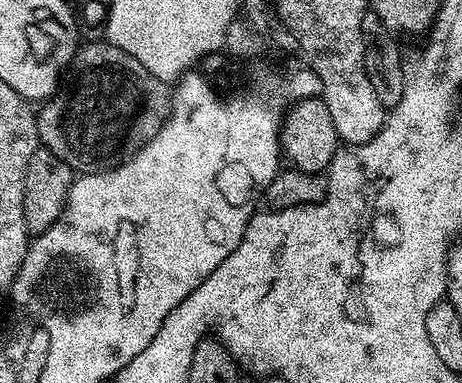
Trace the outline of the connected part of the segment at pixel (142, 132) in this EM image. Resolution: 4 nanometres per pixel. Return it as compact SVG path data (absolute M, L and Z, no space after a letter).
M96 38L91 42L84 42L77 47L76 56L72 63L66 69L66 75L63 77L62 83L56 90L55 96L48 97L39 105L36 112L36 125L38 126L38 134L40 135L40 143L43 147L49 148L54 154L58 154L58 158L62 158L72 167L73 173L87 174L90 172L106 172L110 168L115 168L125 158L137 153L144 147L146 142L150 142L150 138L154 138L158 134L158 130L164 125L165 119L172 113L172 92L163 84L161 77L155 72L146 70L146 66L142 66L142 62L138 62L133 56L127 56L122 49L114 46L111 42L104 38Z

